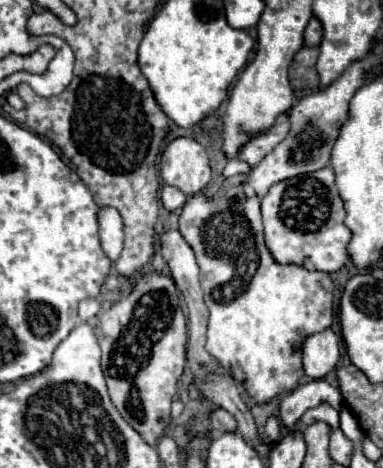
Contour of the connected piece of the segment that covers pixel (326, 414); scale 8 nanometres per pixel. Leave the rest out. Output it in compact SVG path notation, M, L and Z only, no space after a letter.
M320 403L320 405L312 407L312 409L308 409L308 411L302 415L300 421L302 421L304 425L310 425L310 423L314 423L314 421L326 421L326 423L330 423L332 429L336 429L336 427L338 427L338 411L336 411L332 405L328 405L328 403Z

